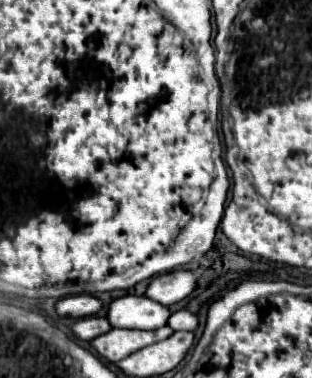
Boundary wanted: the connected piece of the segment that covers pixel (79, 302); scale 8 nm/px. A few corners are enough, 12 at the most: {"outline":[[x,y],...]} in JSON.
{"outline":[[94,295],[56,301],[60,317],[94,315],[102,303]]}

